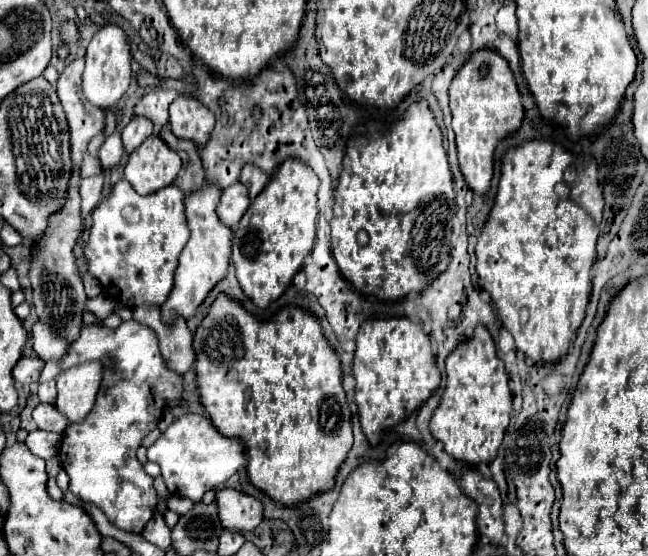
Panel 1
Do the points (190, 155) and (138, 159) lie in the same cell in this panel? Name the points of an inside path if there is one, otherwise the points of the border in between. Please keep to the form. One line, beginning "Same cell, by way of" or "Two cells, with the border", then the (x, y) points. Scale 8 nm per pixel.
Two cells, with the border (158, 135), (181, 157), (182, 160), (182, 168), (179, 172), (179, 175), (177, 176), (177, 179), (175, 180), (174, 185)

